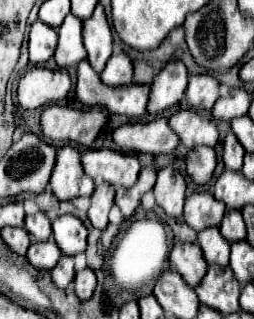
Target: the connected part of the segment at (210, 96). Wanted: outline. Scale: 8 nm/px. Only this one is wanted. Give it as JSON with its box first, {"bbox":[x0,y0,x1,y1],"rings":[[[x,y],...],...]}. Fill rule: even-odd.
{"bbox":[186,73,220,113],"rings":[[[208,73],[190,75],[186,99],[192,109],[210,113],[214,103],[218,101],[218,97],[220,97],[220,83],[212,75],[208,75]]]}

